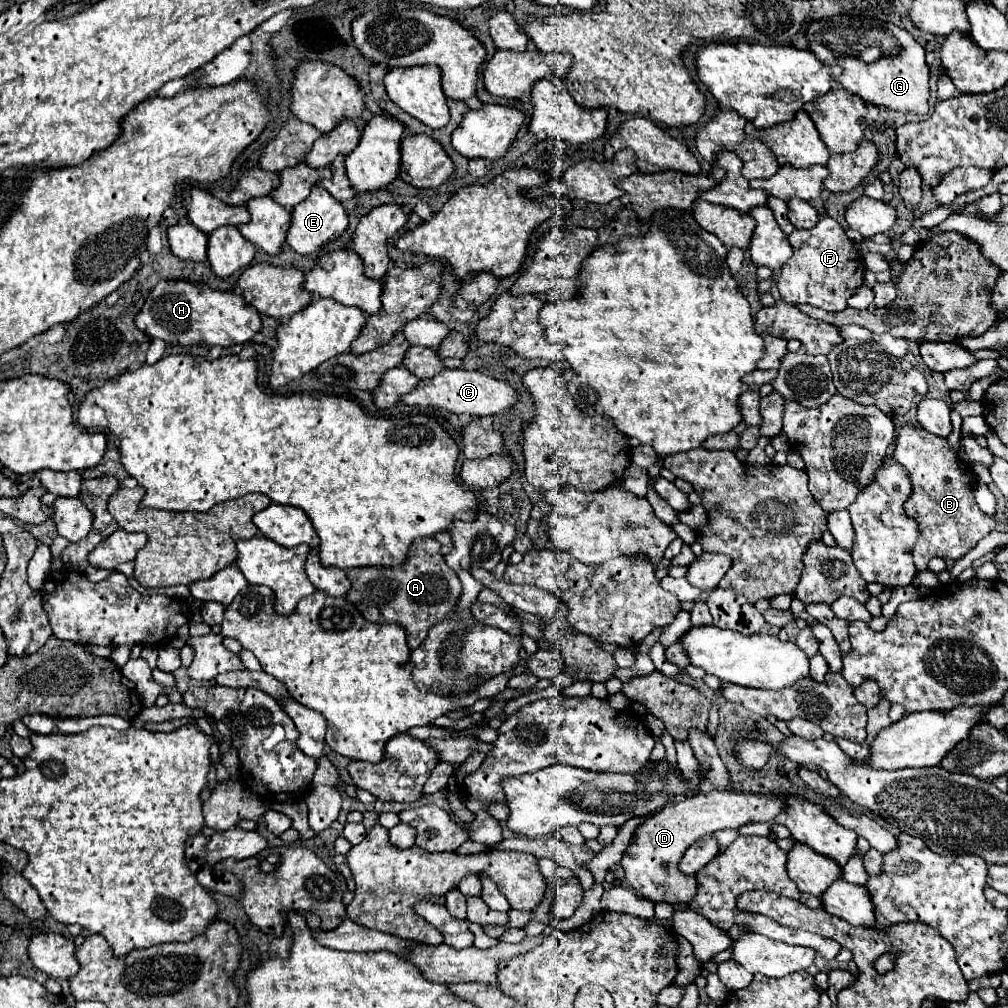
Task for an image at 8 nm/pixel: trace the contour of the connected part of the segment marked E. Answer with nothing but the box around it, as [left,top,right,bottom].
[286,186,348,254]

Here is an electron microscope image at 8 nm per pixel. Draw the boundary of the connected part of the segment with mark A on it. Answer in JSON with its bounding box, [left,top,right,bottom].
[344,538,462,650]

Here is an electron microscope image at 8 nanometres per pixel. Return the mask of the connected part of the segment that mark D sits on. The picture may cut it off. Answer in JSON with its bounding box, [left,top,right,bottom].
[622,792,788,904]

